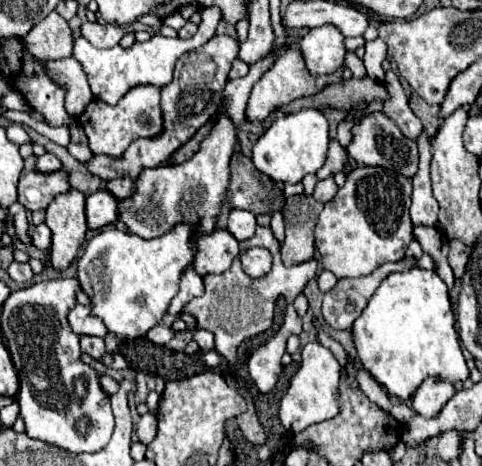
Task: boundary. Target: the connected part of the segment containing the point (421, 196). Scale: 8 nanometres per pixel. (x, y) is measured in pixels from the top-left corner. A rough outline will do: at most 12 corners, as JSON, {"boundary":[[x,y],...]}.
{"boundary":[[423,133],[413,183],[413,225],[437,227],[439,203],[431,193],[431,143]]}

